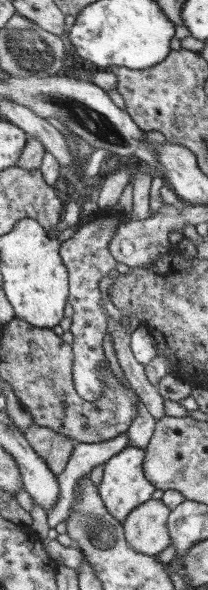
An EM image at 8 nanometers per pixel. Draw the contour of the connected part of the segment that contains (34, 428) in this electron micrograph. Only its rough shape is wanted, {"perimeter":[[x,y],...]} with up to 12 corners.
{"perimeter":[[34,424],[23,435],[58,477],[75,442]]}

